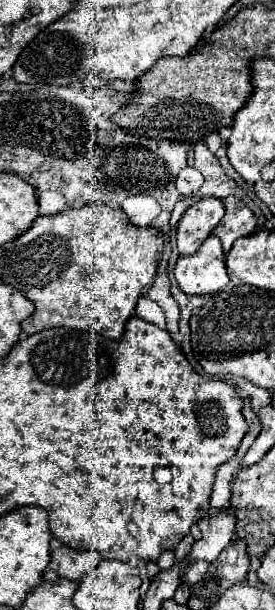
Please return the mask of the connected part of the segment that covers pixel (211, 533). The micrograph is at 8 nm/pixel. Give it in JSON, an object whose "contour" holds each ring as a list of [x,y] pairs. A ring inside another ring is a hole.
{"contour":[[[226,506],[222,514],[214,514],[214,516],[206,514],[198,526],[202,530],[202,540],[192,546],[190,562],[196,562],[196,560],[214,562],[222,552],[222,548],[226,546],[226,542],[234,538],[234,528],[236,528],[234,514],[230,506]]]}

